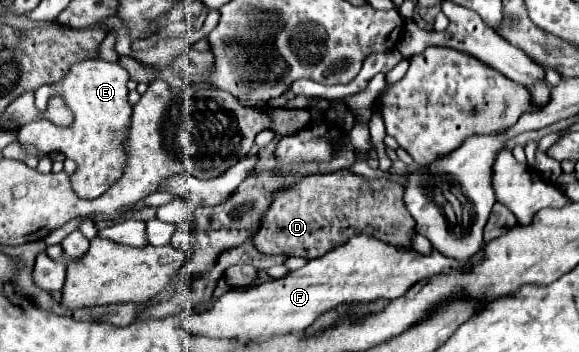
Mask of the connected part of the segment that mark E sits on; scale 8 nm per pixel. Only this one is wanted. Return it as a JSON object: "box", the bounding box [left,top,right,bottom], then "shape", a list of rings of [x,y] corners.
{"box":[18,60,132,198],"shape":[[[82,60],[70,68],[70,72],[62,78],[58,84],[40,86],[36,90],[36,108],[38,112],[46,110],[46,102],[54,92],[60,92],[68,106],[72,106],[74,112],[74,124],[68,128],[54,126],[46,118],[32,120],[30,124],[24,124],[18,130],[18,142],[34,144],[44,154],[62,152],[68,158],[72,158],[78,168],[72,174],[72,186],[74,192],[82,198],[96,198],[106,192],[106,188],[120,178],[124,168],[124,152],[120,146],[122,130],[128,126],[132,106],[128,104],[128,72],[120,68],[118,64],[110,64],[104,60]]]}

